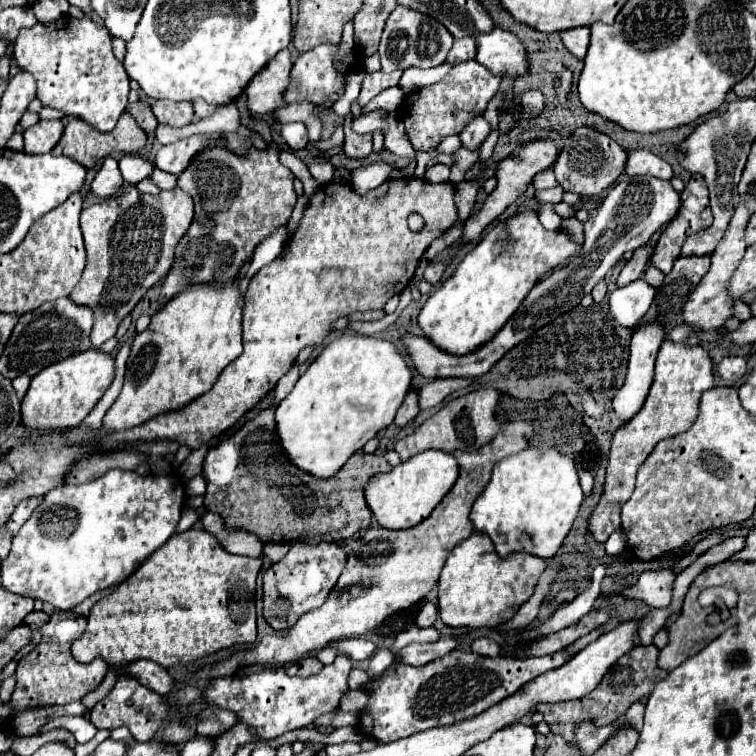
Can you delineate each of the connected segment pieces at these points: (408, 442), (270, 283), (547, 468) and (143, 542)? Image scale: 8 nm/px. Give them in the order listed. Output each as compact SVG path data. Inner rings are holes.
M494 388L476 390L462 398L456 398L452 402L448 402L438 414L428 418L412 436L398 440L394 450L400 454L402 460L408 460L424 450L430 450L430 448L444 450L444 452L480 450L484 444L490 444L494 440L494 436L500 432L500 422L494 416L496 404L498 404L498 392Z
M404 178L404 180L390 180L384 186L372 190L366 196L358 196L352 186L330 182L320 186L320 190L310 198L304 218L296 234L286 242L282 254L260 268L246 290L246 302L242 312L242 342L244 352L236 358L230 366L226 366L212 386L210 392L202 394L186 408L156 416L142 426L130 428L126 432L114 432L108 436L100 436L102 450L114 450L120 444L128 442L152 442L152 440L178 440L178 444L196 450L200 444L220 436L228 428L232 428L248 410L252 410L262 396L266 396L278 380L292 368L302 348L310 344L322 344L324 338L330 334L330 326L336 318L348 316L356 310L382 310L384 304L400 294L412 280L416 266L420 264L426 248L444 230L452 226L456 220L456 206L454 206L454 186L448 182L444 184L430 184L420 178ZM412 212L422 214L424 228L420 232L412 232L408 228L408 216Z
M526 448L498 462L490 480L470 512L474 530L490 536L502 558L512 552L528 552L544 560L556 556L584 500L574 458L554 448Z
M108 470L102 478L94 480L94 482L86 482L86 484L78 484L78 486L58 486L54 490L50 490L46 496L44 496L44 502L38 506L38 510L34 510L34 514L28 518L28 522L20 528L20 532L14 536L12 540L12 550L8 554L8 558L2 560L2 586L14 594L20 594L20 596L28 596L28 598L40 598L40 600L46 600L50 604L54 604L56 608L60 610L70 610L74 608L76 604L80 604L84 598L92 596L94 592L98 590L104 590L104 588L110 588L114 584L120 584L124 582L152 552L156 552L176 530L176 524L180 520L180 512L182 512L182 506L184 506L184 500L186 500L186 494L184 494L184 484L174 478L174 476L138 476L136 472L130 472L130 470Z

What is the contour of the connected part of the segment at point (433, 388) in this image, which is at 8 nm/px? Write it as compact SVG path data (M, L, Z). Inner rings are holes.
M444 378L444 380L430 380L424 384L422 390L418 390L420 396L420 408L434 408L438 406L446 396L450 396L454 390L470 386L472 378Z

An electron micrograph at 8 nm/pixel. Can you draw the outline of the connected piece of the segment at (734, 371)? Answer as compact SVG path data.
M728 356L718 364L718 374L724 380L732 380L732 382L740 380L746 374L746 370L748 370L748 366L742 356Z

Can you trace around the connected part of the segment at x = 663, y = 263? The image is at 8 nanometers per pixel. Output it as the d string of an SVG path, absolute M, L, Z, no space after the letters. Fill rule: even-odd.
M692 174L690 182L686 184L684 192L680 194L680 200L682 200L680 212L662 230L662 234L660 234L660 238L658 238L656 246L654 246L654 254L650 258L650 266L662 270L664 274L668 274L672 270L672 264L680 256L680 250L682 250L682 244L686 242L686 238L700 232L700 230L710 228L710 224L712 224L712 212L710 212L710 204L708 204L708 190L706 190L706 182L704 182L704 178L700 174Z

